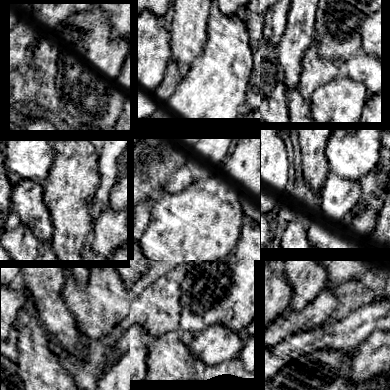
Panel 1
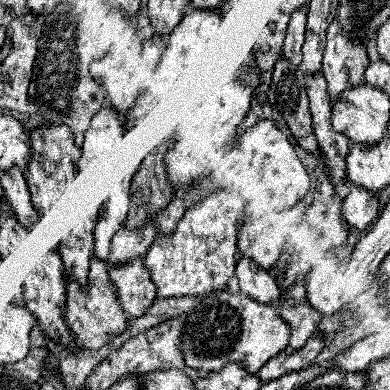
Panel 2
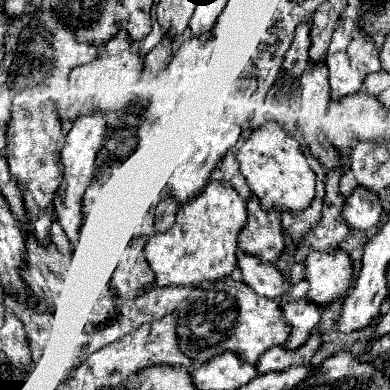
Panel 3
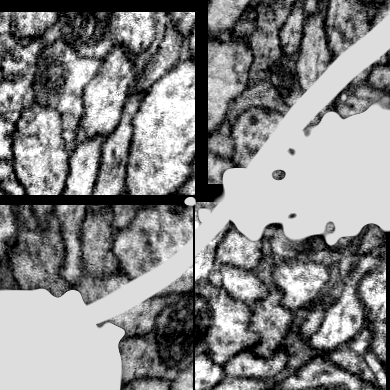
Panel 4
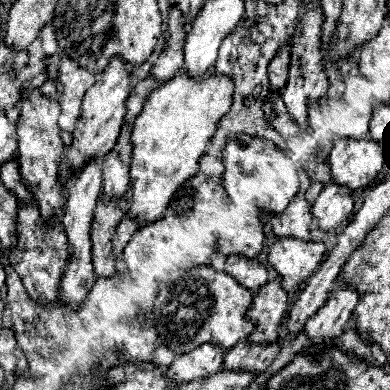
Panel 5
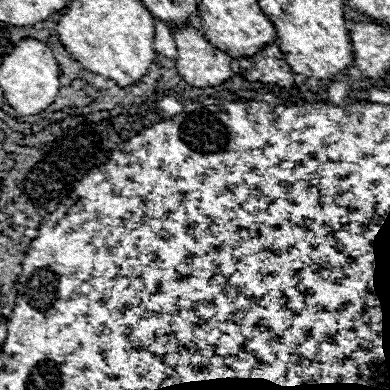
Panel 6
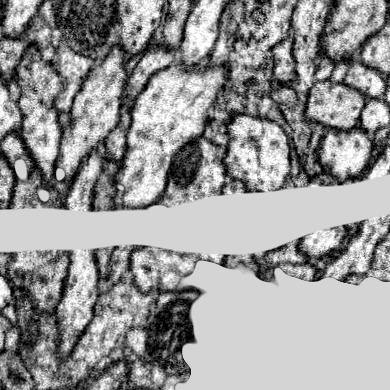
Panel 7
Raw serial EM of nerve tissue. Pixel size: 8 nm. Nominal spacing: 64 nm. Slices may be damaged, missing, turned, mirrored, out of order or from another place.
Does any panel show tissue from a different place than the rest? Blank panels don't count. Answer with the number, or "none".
6

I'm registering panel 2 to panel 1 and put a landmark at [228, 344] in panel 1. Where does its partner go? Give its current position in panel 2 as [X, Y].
[251, 384]

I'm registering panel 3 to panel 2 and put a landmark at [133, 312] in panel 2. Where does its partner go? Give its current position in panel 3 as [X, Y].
[135, 303]

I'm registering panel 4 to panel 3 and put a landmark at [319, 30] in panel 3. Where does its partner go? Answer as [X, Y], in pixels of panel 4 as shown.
[312, 0]

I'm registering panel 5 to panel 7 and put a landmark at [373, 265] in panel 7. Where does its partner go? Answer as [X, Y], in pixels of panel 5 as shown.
[377, 251]

